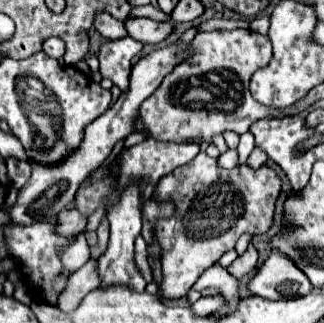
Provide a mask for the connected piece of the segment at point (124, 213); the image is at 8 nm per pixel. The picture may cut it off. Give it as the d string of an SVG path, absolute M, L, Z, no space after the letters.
M127 187L123 191L123 197L117 205L113 205L107 213L107 219L111 223L111 237L107 251L97 259L97 273L101 277L101 287L113 287L113 285L125 285L135 293L143 293L147 281L141 277L133 263L133 243L137 235L141 233L141 199L139 199L139 187Z

